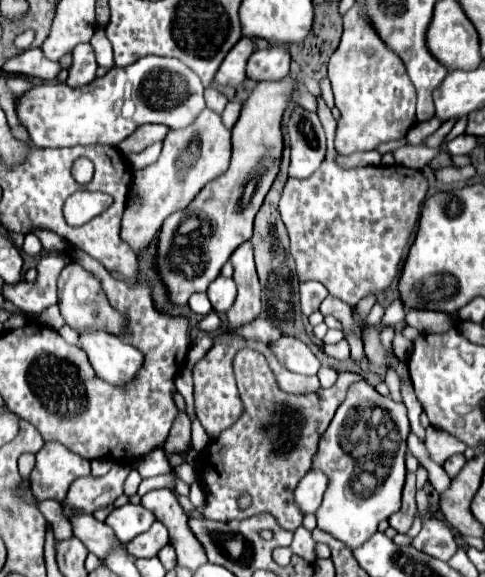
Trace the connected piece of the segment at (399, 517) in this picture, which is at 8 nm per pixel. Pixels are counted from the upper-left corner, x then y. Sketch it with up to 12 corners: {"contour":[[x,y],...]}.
{"contour":[[406,473],[402,507],[390,515],[398,533],[408,533],[416,515],[416,473]]}

